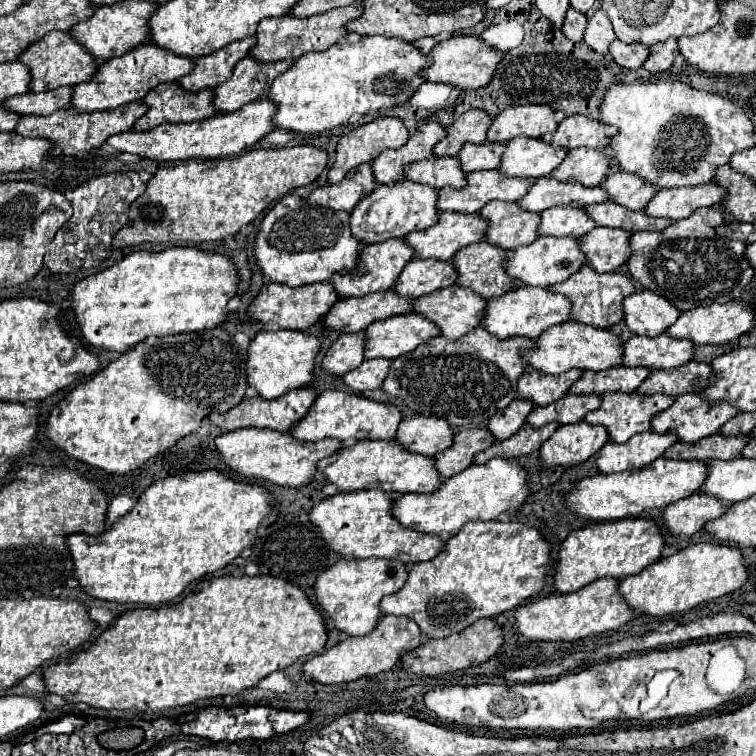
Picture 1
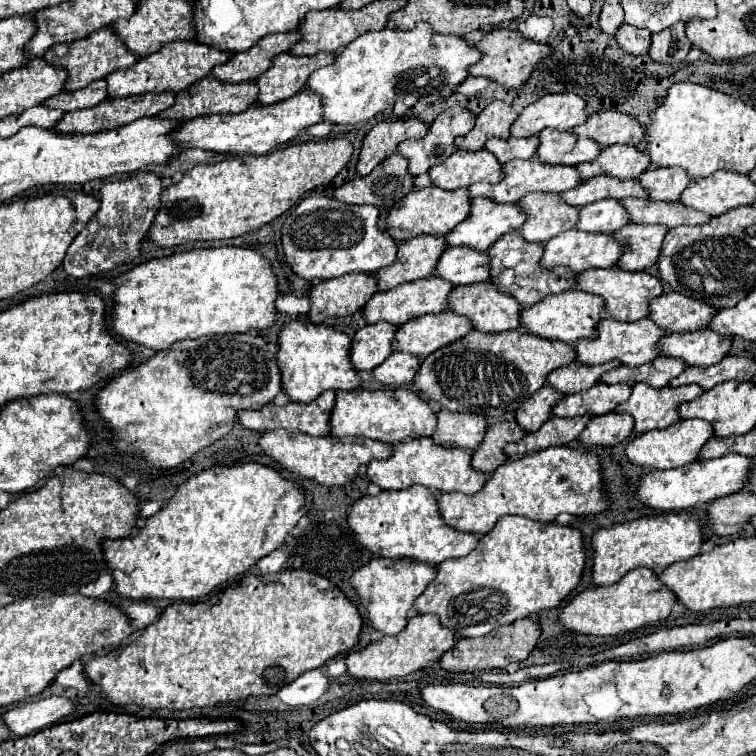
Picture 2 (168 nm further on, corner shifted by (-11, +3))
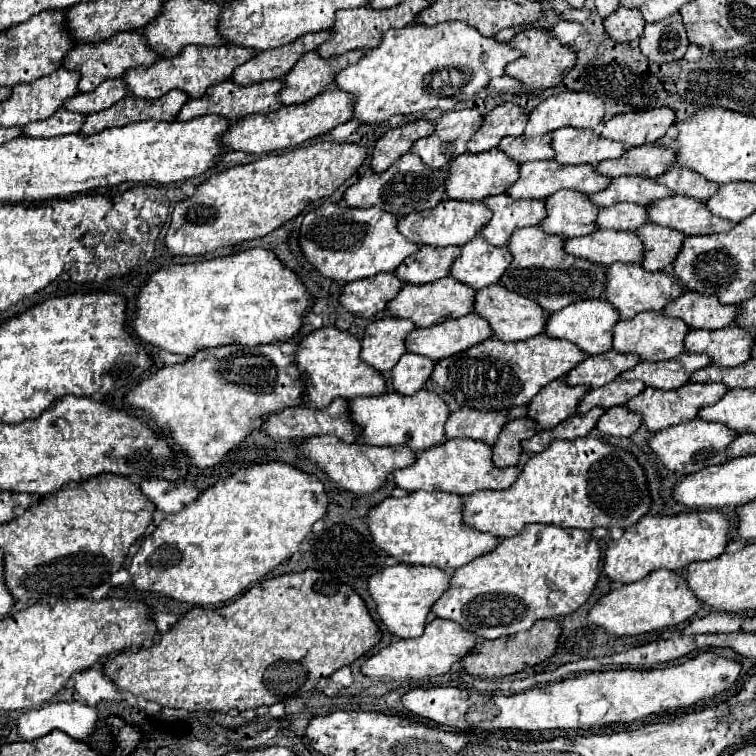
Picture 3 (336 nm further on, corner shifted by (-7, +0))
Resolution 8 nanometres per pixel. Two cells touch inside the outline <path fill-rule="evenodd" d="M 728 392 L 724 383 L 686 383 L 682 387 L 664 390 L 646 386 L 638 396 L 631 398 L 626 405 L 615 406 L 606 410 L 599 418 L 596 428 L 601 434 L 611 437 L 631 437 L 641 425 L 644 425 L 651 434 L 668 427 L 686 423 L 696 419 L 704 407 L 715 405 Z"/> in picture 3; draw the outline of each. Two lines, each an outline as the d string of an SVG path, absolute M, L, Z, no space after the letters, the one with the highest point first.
M686 383L682 387L672 390L664 390L646 386L646 389L638 396L631 398L626 406L631 411L636 411L642 416L642 425L651 432L659 432L668 427L686 423L696 419L698 413L704 407L715 405L728 392L728 387L724 383Z
M626 405L606 410L599 418L596 428L601 434L611 437L631 437L642 425L642 416Z

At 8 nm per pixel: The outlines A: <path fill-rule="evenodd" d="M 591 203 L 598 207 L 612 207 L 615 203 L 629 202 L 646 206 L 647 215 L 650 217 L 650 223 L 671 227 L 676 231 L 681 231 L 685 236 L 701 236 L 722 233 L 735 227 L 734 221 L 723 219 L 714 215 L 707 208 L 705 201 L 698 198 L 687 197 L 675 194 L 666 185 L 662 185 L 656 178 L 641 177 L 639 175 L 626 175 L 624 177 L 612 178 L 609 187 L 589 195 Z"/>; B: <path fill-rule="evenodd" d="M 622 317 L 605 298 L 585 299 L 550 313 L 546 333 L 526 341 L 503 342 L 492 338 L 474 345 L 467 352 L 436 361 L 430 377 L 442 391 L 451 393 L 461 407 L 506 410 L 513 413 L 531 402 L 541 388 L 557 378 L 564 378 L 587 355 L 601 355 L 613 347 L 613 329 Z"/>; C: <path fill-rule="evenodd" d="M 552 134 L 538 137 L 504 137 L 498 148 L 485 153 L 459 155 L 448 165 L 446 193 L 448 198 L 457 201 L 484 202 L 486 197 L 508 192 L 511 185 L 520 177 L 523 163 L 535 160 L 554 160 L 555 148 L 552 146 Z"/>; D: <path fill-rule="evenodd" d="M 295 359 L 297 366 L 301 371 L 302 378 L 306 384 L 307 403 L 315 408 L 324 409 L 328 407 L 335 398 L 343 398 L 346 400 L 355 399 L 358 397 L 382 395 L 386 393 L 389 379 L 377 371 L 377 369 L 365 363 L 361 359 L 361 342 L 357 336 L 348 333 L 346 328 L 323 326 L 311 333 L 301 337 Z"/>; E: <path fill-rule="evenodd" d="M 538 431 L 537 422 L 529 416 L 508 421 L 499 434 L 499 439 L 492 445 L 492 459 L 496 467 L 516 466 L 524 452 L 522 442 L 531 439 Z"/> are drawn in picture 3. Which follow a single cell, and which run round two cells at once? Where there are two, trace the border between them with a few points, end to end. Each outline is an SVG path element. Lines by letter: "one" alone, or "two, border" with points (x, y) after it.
A: two, border (676, 194), (660, 198), (646, 206)
B: two, border (545, 333), (556, 338), (570, 340), (587, 354)
C: two, border (498, 148), (509, 157), (520, 164)
D: one
E: one

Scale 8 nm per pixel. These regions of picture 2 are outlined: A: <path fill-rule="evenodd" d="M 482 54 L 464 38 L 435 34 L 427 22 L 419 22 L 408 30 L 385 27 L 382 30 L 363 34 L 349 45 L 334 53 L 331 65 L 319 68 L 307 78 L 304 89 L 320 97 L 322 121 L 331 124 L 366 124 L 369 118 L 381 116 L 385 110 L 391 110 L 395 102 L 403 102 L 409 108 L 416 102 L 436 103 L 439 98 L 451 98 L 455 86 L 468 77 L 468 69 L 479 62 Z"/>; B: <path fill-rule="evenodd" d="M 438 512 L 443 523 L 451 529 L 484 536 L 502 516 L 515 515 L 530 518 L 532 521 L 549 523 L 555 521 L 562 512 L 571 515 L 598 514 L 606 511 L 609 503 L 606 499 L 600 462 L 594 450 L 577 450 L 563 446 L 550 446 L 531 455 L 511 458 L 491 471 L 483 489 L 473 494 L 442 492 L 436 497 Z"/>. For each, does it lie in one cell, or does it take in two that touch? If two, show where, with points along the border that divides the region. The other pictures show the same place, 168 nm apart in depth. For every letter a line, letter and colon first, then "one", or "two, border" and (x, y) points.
A: one
B: one

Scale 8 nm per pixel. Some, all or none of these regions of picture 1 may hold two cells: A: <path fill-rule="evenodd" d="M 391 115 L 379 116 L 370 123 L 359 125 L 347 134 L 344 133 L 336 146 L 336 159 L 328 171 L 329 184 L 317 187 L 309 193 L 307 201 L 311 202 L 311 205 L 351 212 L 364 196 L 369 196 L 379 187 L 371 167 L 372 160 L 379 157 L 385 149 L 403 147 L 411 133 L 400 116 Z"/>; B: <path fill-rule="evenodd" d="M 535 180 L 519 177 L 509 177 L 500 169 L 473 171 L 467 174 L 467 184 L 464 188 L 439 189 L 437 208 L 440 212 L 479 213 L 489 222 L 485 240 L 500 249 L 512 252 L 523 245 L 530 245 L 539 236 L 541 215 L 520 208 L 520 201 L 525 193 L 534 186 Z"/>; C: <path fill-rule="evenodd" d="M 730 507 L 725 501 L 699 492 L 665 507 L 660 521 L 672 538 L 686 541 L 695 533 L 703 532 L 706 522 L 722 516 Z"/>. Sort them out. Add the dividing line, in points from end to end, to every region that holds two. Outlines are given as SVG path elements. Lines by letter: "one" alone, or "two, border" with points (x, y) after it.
A: two, border (370, 162), (358, 164), (338, 182), (329, 184)
B: two, border (516, 202), (493, 199), (478, 212)
C: one

